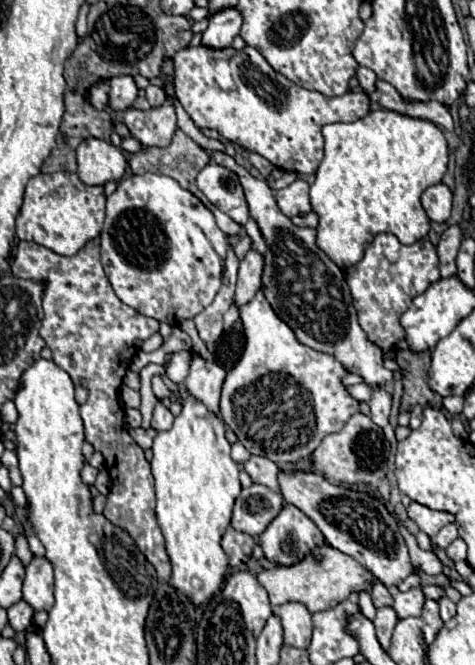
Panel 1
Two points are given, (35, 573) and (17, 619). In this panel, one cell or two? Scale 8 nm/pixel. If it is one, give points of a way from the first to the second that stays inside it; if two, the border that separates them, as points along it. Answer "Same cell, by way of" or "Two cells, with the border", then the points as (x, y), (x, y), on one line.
Two cells, with the border (22, 600), (24, 600), (24, 602), (27, 602), (32, 607), (32, 610), (35, 610), (35, 612)

